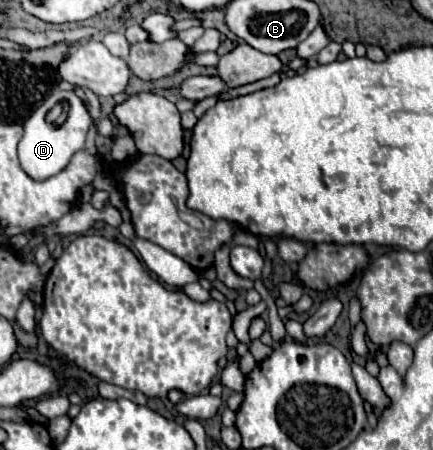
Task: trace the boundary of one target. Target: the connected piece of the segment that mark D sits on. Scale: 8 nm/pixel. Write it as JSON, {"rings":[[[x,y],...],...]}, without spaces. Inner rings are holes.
{"rings":[[[57,90],[25,122],[25,134],[23,134],[23,140],[19,142],[19,160],[21,160],[23,170],[35,180],[45,180],[49,176],[55,176],[69,164],[71,156],[85,146],[89,126],[91,126],[91,116],[89,116],[87,104],[75,92],[59,92]],[[59,102],[67,102],[69,112],[67,112],[67,120],[61,126],[55,126],[55,124],[47,122],[45,116]]]}

